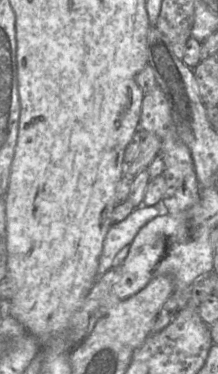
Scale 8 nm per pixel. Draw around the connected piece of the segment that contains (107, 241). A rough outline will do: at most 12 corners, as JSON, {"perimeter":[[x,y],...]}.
{"perimeter":[[156,206],[135,208],[113,223],[103,242],[97,276],[139,230],[159,216]]}

